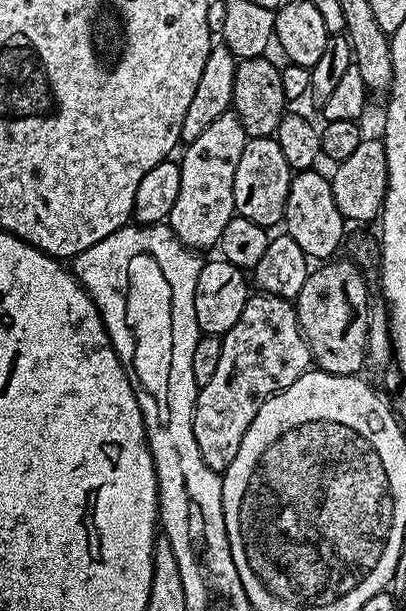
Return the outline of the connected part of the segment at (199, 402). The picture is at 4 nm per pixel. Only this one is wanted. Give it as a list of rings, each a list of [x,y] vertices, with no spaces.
[[[262,292],[248,297],[245,308],[241,312],[241,320],[237,320],[237,324],[233,324],[233,328],[229,328],[227,334],[222,335],[223,343],[221,344],[221,361],[217,364],[217,369],[213,372],[213,377],[209,379],[209,384],[199,387],[199,395],[195,401],[195,411],[193,412],[193,436],[197,440],[197,449],[201,452],[201,460],[205,460],[205,464],[209,464],[209,468],[220,472],[227,470],[229,464],[233,464],[233,460],[237,457],[237,448],[241,448],[241,440],[245,440],[245,432],[249,428],[249,424],[253,424],[253,416],[257,416],[257,412],[261,412],[261,404],[265,404],[265,400],[269,400],[273,395],[278,394],[280,390],[289,388],[289,384],[293,384],[293,380],[297,380],[312,369],[313,363],[311,353],[307,347],[307,341],[303,338],[303,333],[299,327],[299,321],[295,315],[294,305],[286,298],[278,298],[272,294]]]

